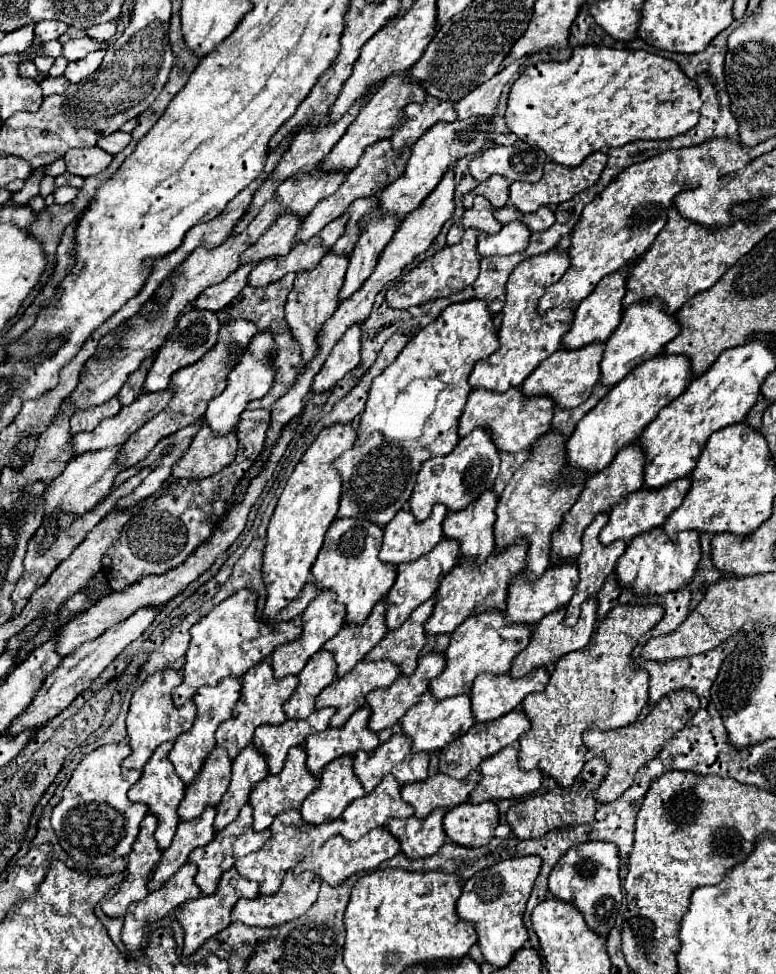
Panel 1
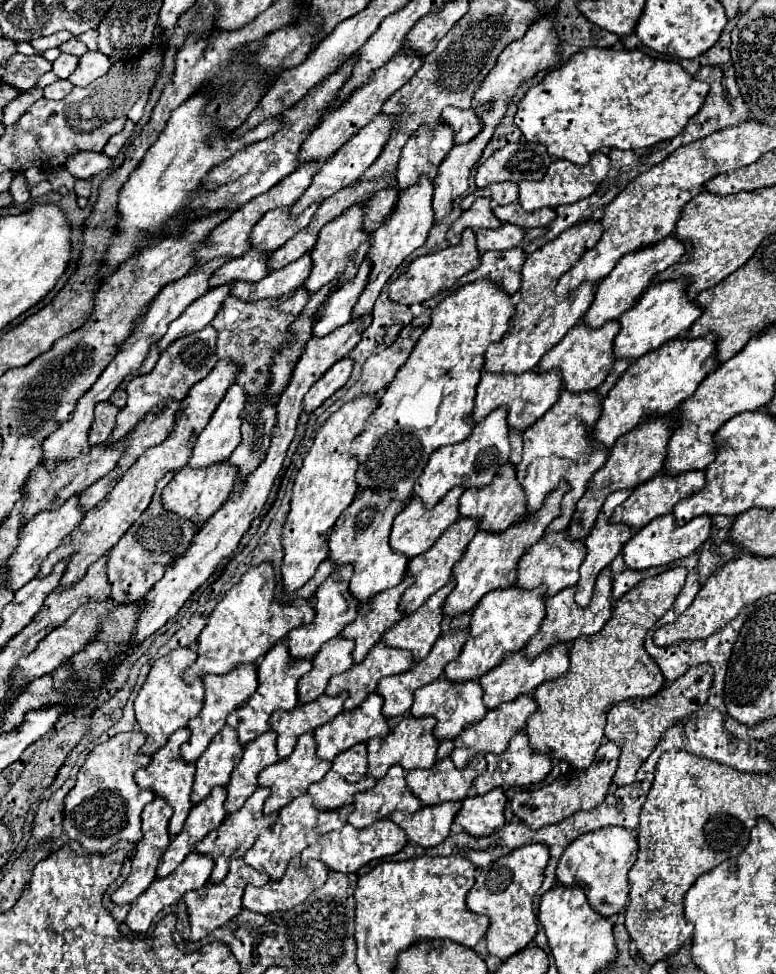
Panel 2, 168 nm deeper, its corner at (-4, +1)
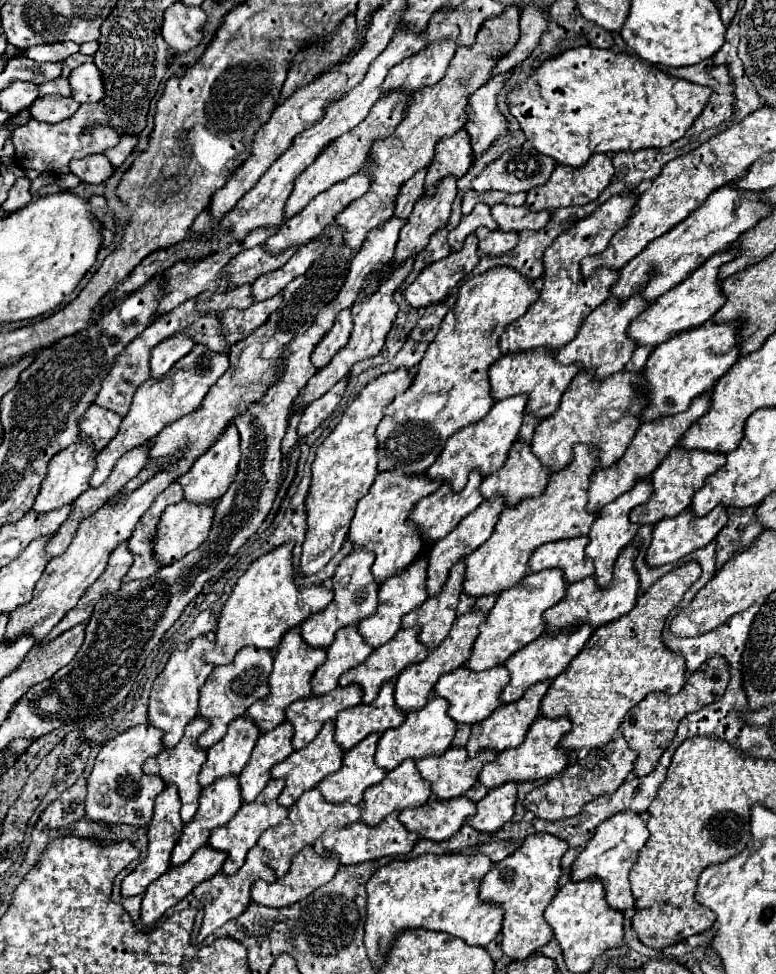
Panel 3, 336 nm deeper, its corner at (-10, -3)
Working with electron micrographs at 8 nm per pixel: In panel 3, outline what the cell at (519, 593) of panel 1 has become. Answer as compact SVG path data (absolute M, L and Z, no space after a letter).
M588 536L542 544L530 554L528 566L532 572L540 572L546 568L558 568L564 572L564 580L568 584L580 582L594 574L594 564L590 564L590 560L586 560L584 556L586 544L588 544Z

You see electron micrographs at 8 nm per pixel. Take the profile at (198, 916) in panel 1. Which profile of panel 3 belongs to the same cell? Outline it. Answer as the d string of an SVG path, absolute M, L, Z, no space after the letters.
M252 848L246 856L246 862L244 866L232 874L232 876L226 876L222 872L218 872L214 878L198 884L194 888L194 896L196 898L208 898L208 900L202 900L204 902L204 920L202 920L202 928L200 928L200 934L198 934L198 940L206 940L216 928L220 928L222 924L226 924L228 920L234 920L238 918L250 904L250 888L254 884L254 880L266 880L266 882L274 882L276 876L270 868L264 868L262 864L262 848Z

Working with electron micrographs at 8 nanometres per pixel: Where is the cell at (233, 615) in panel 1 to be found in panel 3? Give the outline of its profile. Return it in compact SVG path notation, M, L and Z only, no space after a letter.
M282 544L282 548L276 548L274 552L260 556L238 578L228 602L222 608L216 628L216 646L208 654L206 662L214 666L230 664L244 646L276 650L282 636L288 630L320 614L330 604L334 594L330 592L328 586L304 588L302 596L302 592L292 580L292 548L294 544Z

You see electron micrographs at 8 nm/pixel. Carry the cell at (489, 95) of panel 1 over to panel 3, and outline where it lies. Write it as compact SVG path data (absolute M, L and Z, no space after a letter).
M462 128L454 136L444 136L442 140L436 142L436 152L428 166L426 184L424 184L426 190L430 192L430 188L434 188L434 184L442 176L452 174L456 178L462 178L468 172L470 164L472 164L472 148L466 130Z

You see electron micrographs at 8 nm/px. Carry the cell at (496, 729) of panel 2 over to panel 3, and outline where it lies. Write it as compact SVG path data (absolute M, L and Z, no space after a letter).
M548 682L530 686L528 692L526 692L520 700L516 700L516 702L512 702L512 704L500 706L500 708L494 710L486 720L474 724L474 726L472 726L470 740L468 740L468 744L466 744L468 756L474 758L480 750L496 750L496 752L502 752L502 750L506 750L506 748L516 748L516 746L520 746L522 740L524 740L524 736L526 736L526 732L528 732L528 728L530 728L530 724L532 724L534 718L538 716L540 700L542 700L542 696L546 694L548 686L550 686Z

